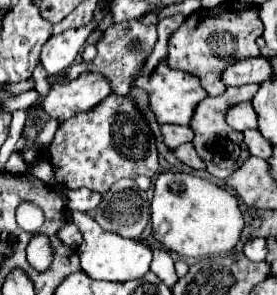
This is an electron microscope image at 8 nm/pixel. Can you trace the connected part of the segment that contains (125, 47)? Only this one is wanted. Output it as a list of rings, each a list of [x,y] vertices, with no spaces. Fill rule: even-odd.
[[[127,20],[127,22],[115,24],[115,26],[107,28],[103,32],[103,36],[99,38],[99,42],[97,42],[99,54],[95,60],[91,60],[91,62],[77,60],[65,74],[51,76],[47,80],[49,80],[49,84],[63,84],[63,82],[79,78],[79,74],[83,74],[83,72],[97,72],[109,80],[113,94],[125,96],[125,94],[129,94],[131,80],[135,80],[135,74],[139,74],[139,68],[143,68],[143,60],[147,60],[155,42],[157,42],[157,28],[155,26],[145,26],[139,20]]]

